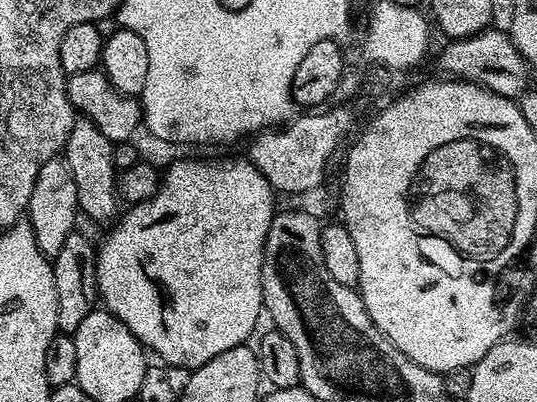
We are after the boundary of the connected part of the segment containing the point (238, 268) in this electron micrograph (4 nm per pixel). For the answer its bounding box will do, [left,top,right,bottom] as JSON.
[96,156,277,372]

